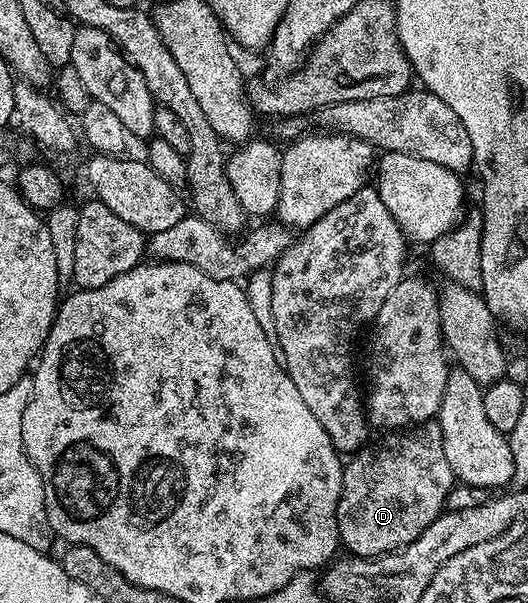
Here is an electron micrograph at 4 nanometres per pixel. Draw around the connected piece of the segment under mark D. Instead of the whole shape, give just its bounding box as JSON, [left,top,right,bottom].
[337,421,457,558]

